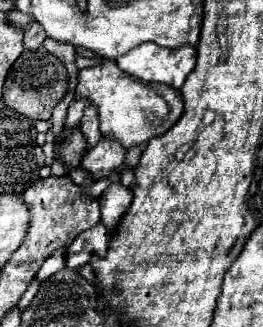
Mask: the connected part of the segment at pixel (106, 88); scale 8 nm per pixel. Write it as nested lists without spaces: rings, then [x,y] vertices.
[[[103,60],[99,66],[79,70],[75,100],[91,102],[99,112],[103,140],[117,140],[123,148],[147,144],[151,138],[167,132],[183,114],[183,100],[177,90],[131,78],[117,68],[115,60]]]

